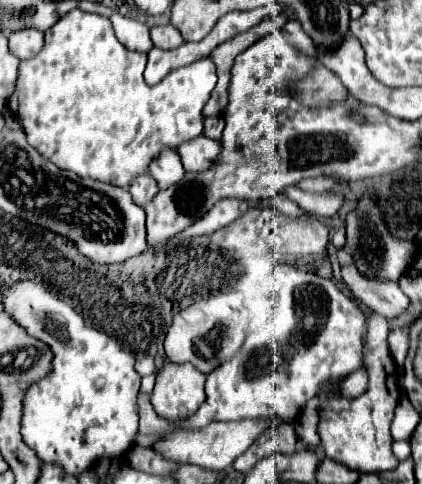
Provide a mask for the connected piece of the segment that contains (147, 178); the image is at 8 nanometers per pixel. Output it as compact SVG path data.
M147 173L147 175L141 175L133 181L133 185L129 187L129 193L133 195L133 201L139 205L139 207L145 207L145 203L149 203L149 199L153 199L153 195L157 195L159 187L157 187L157 181Z

